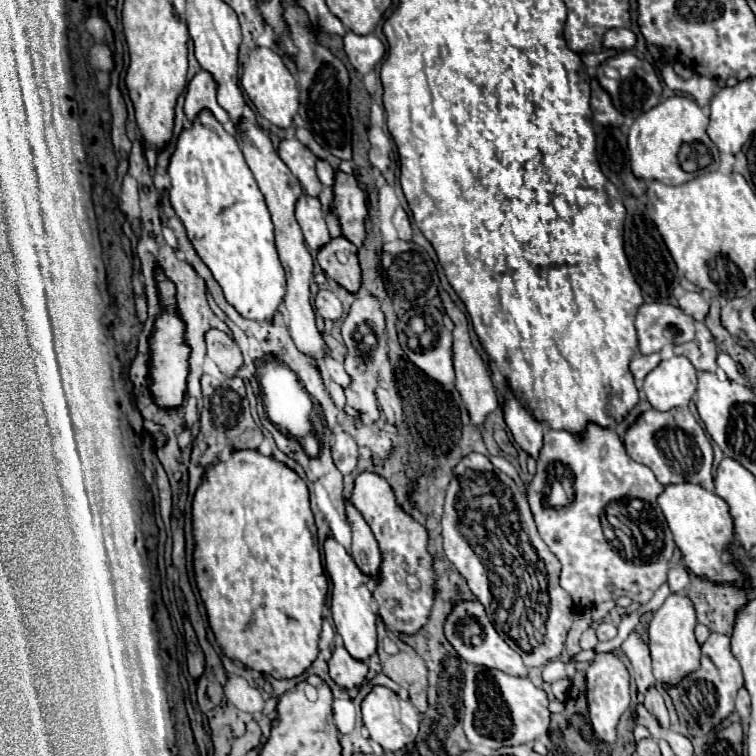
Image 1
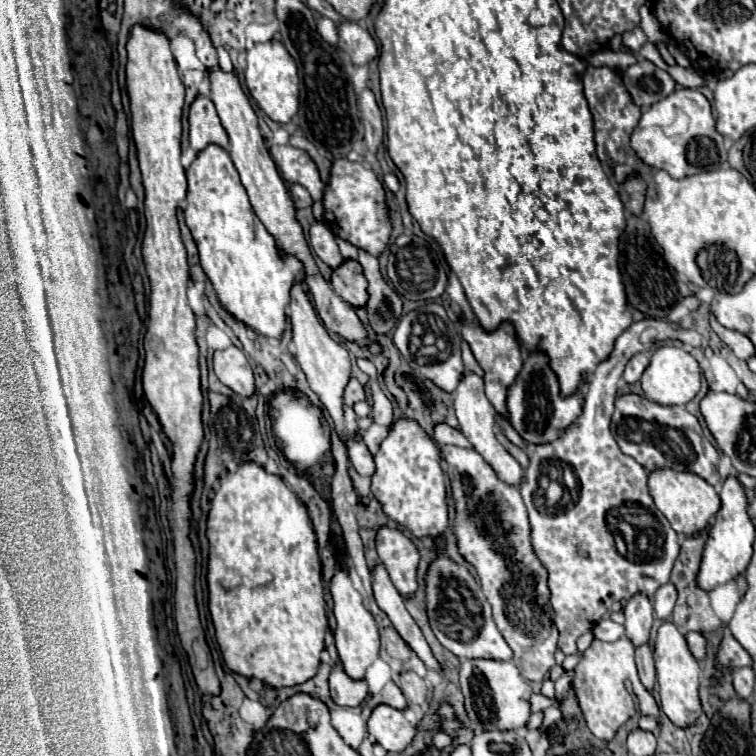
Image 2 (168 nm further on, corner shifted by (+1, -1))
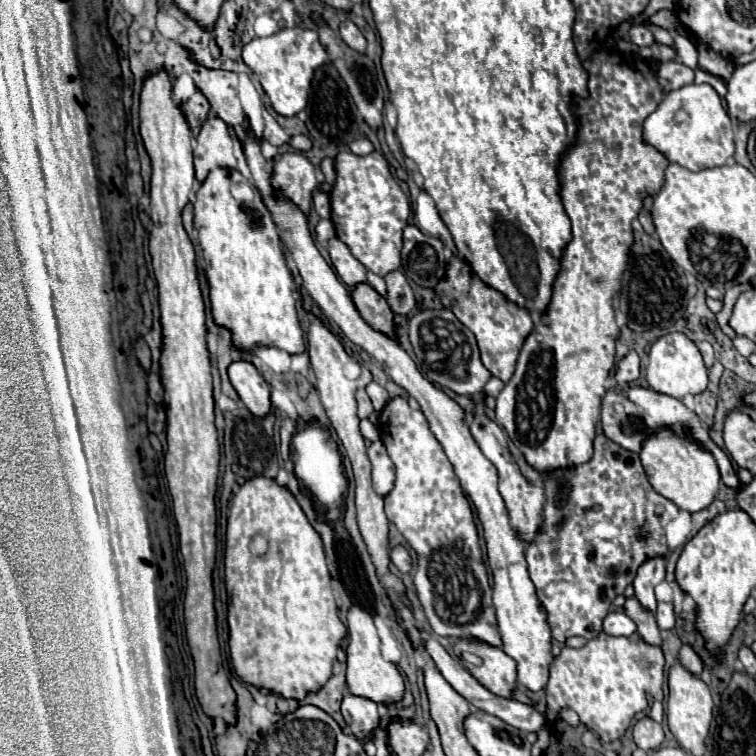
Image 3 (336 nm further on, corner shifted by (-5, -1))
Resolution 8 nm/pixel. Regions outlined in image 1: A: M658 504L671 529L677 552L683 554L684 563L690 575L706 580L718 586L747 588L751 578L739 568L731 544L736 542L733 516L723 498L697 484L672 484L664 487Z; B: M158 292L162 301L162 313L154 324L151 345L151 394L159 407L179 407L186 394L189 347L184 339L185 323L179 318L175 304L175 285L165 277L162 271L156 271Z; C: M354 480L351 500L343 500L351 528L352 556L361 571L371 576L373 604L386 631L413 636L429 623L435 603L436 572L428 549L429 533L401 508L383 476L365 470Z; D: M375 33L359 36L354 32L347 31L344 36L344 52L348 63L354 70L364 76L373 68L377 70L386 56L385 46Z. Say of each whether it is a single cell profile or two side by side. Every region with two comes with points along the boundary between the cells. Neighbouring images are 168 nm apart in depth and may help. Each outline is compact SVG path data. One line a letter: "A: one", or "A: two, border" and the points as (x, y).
A: one
B: one
C: two, border (351, 500), (372, 531), (380, 553), (381, 560), (374, 583)
D: one

